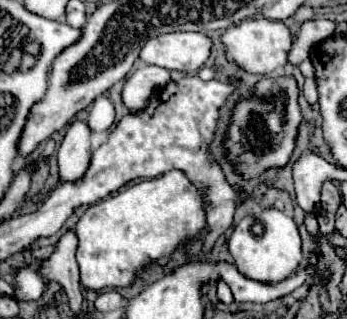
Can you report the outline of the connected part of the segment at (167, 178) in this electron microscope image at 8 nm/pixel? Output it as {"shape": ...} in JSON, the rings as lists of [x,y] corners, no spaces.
{"shape":[[[169,171],[157,179],[133,183],[119,195],[91,205],[77,221],[79,237],[77,263],[81,285],[93,291],[127,287],[135,271],[149,263],[165,265],[173,249],[185,239],[199,233],[205,225],[205,211],[197,189],[181,171]]]}

